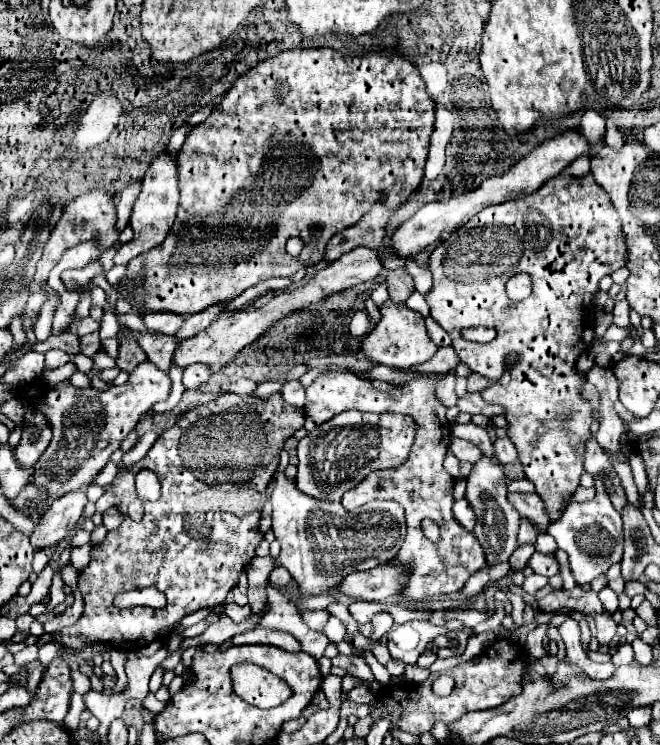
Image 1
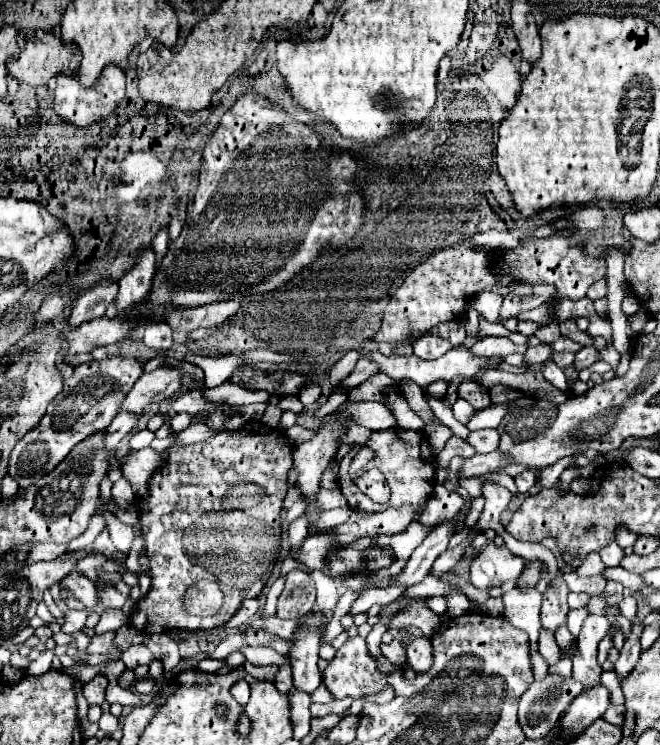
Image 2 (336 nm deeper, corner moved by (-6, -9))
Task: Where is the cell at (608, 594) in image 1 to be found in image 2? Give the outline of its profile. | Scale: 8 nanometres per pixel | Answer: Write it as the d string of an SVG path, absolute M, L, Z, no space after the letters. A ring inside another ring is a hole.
M624 596L624 600L618 604L622 614L632 622L636 618L636 598L634 596Z

